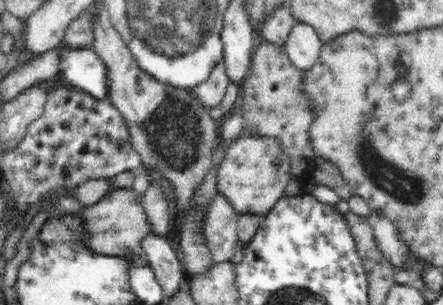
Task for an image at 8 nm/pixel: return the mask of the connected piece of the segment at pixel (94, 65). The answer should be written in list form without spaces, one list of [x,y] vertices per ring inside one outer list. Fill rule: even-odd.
[[[94,50],[62,52],[60,70],[75,89],[98,100],[109,98],[106,65]]]

